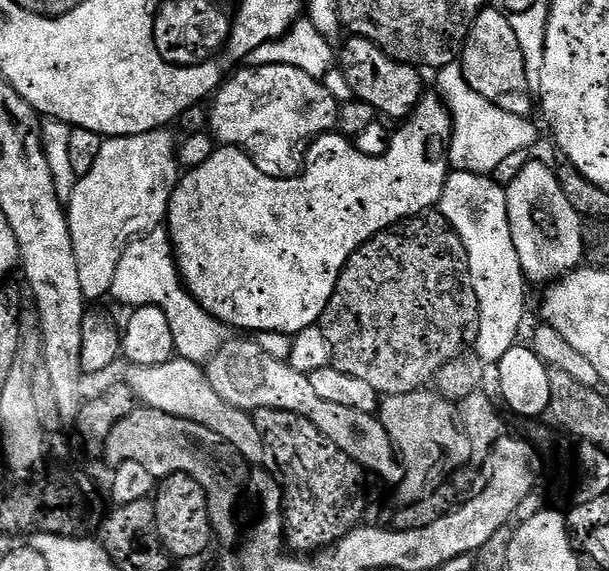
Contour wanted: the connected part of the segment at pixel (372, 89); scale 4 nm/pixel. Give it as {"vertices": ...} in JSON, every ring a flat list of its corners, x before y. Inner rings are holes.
{"vertices":[[350,35,349,41,339,48,339,67,347,86,351,86,354,97,373,106,382,117,390,116,396,122,404,121,415,110,423,95,421,89,422,73,409,64,391,58,379,46,375,46,367,38]]}

